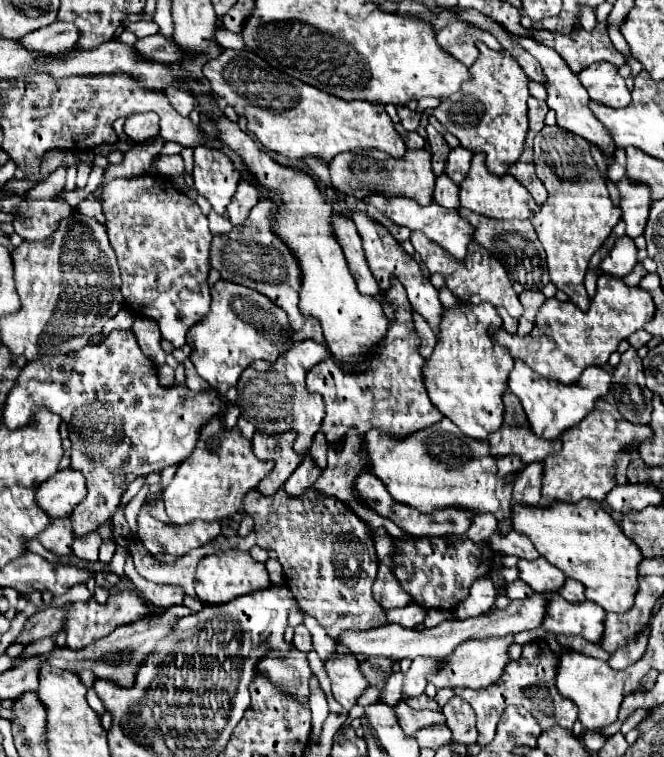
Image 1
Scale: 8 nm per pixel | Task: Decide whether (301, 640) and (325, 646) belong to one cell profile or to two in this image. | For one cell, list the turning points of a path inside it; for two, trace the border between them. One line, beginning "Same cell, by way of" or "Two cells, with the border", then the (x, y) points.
Two cells, with the border (302, 624), (307, 627), (308, 631), (312, 635), (314, 650)

